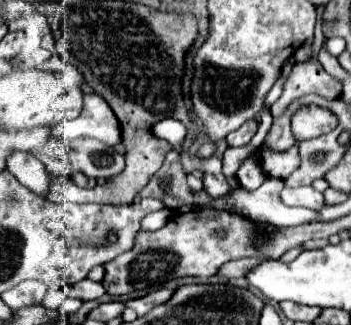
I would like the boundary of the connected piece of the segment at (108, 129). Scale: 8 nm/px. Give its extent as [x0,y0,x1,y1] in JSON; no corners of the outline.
[53,95,121,147]

